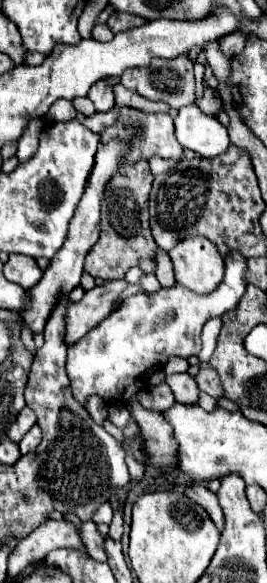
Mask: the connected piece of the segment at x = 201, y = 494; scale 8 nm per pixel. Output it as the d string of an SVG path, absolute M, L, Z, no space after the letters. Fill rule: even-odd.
M190 484L190 488L186 488L186 492L190 494L190 498L194 502L198 502L206 512L208 516L212 518L212 522L216 524L216 528L222 532L224 530L224 514L222 514L222 508L218 504L218 498L214 492L210 492L206 486L202 484Z

